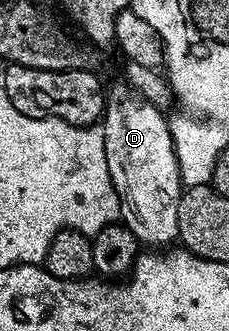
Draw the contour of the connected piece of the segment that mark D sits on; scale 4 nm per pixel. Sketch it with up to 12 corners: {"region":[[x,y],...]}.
{"region":[[108,90],[107,171],[142,246],[178,240],[183,192],[166,114]]}

